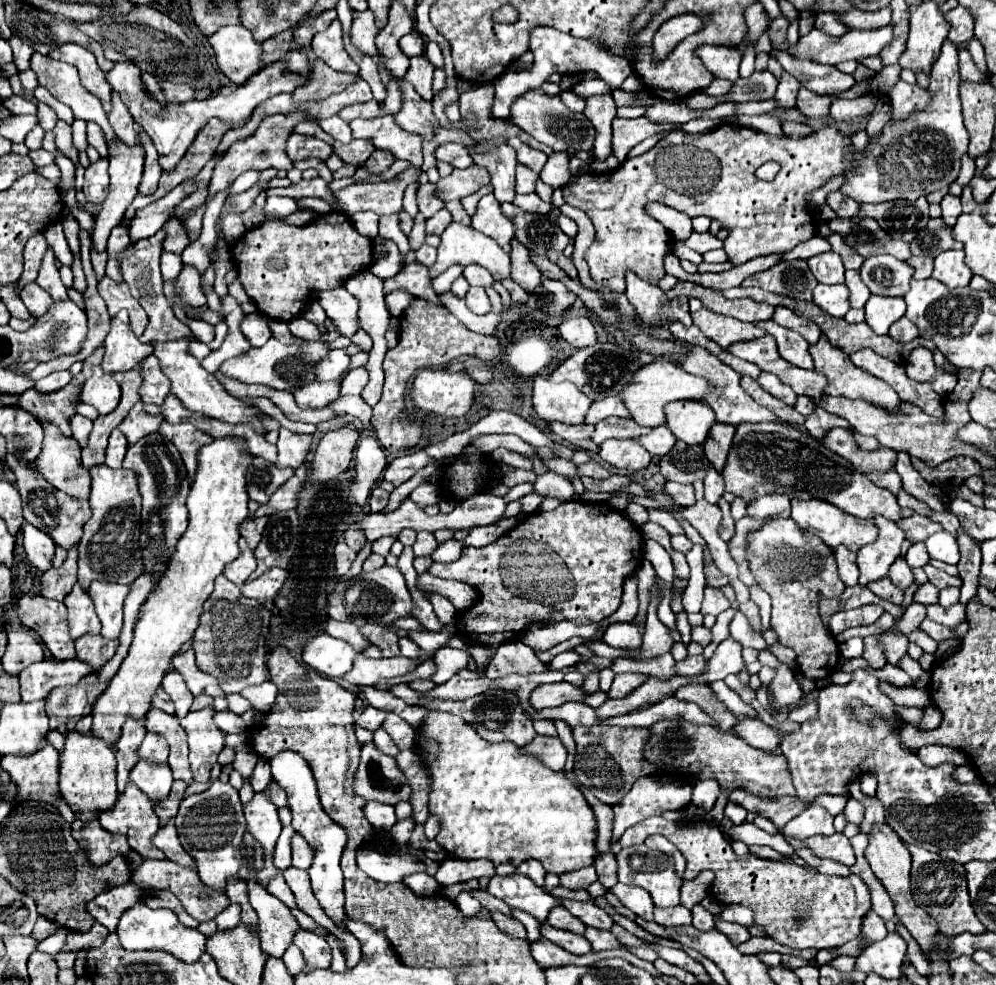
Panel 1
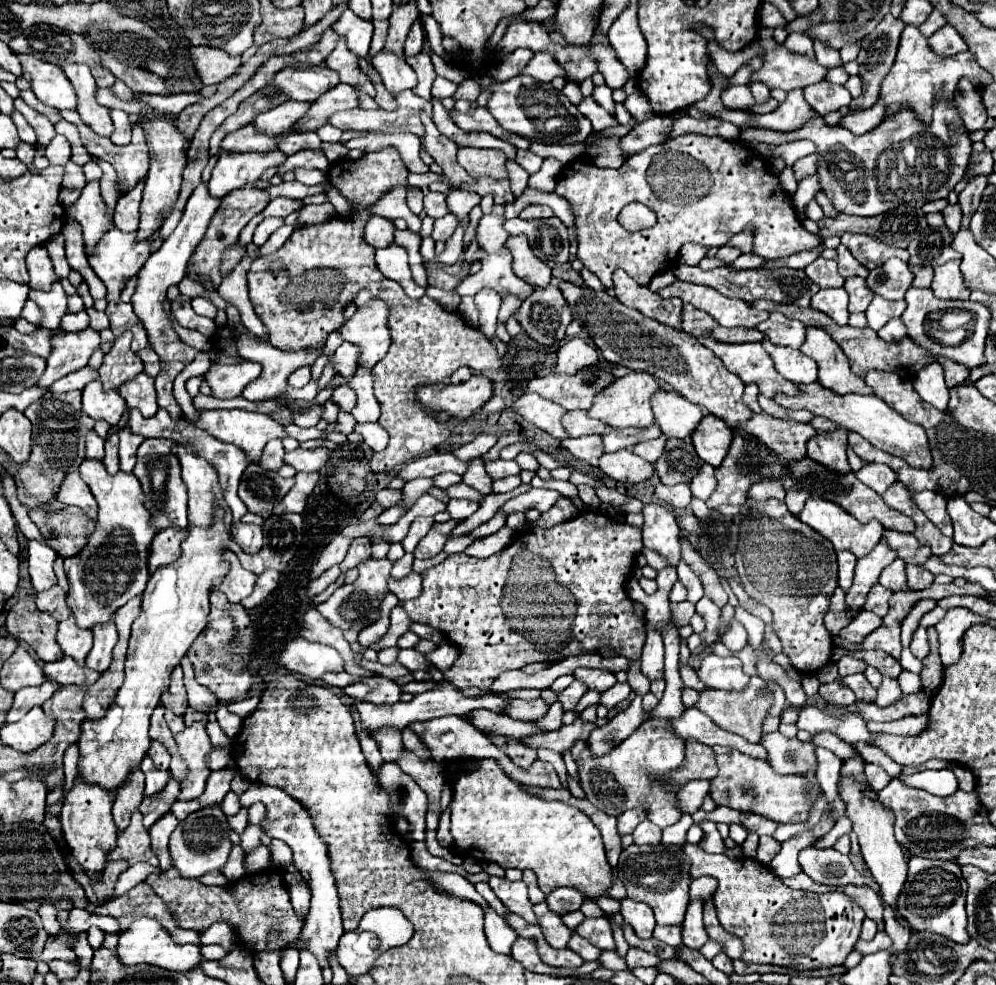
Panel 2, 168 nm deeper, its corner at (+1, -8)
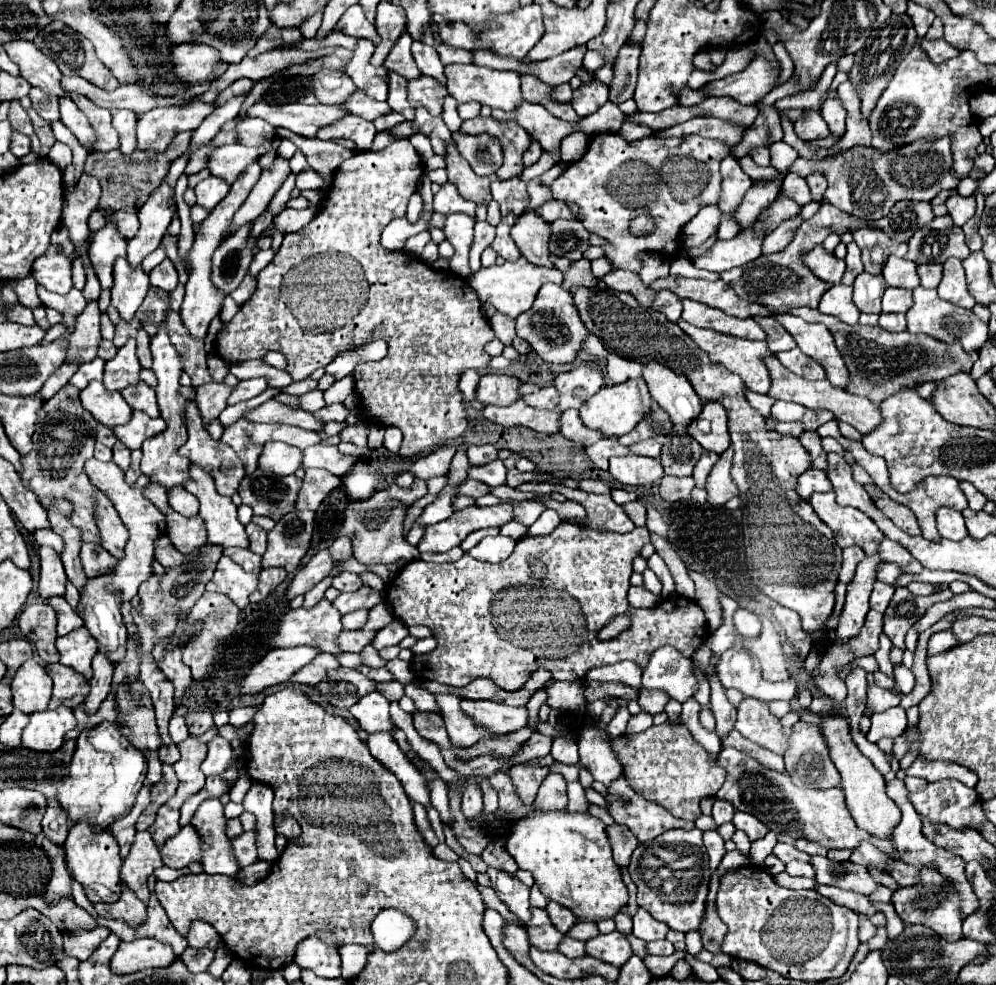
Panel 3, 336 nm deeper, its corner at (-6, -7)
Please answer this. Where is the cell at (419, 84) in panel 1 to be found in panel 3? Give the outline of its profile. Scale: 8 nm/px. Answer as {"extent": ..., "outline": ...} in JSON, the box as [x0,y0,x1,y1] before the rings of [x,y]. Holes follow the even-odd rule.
{"extent":[412,42,446,84],"outline":[[[414,42],[412,44],[412,56],[424,76],[434,78],[440,84],[446,84],[446,74],[444,74],[444,64],[438,58],[438,52],[434,46],[426,46],[424,42]]]}

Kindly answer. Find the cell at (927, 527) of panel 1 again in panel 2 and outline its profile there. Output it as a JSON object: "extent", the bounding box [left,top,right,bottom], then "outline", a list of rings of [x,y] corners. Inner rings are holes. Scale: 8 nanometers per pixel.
{"extent":[883,531,931,565],"outline":[[[883,531],[883,539],[887,545],[897,551],[897,557],[903,559],[905,563],[913,565],[923,565],[931,557],[931,549],[923,547],[915,535],[909,533],[899,533],[899,531]]]}

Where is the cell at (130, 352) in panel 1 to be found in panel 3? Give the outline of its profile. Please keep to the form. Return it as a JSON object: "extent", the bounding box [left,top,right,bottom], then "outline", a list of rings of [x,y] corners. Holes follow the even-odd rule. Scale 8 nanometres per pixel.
{"extent":[104,338,140,390],"outline":[[[128,338],[128,342],[118,348],[118,354],[106,362],[104,368],[104,386],[106,390],[122,390],[128,384],[136,384],[140,380],[140,362],[136,356],[136,338]]]}

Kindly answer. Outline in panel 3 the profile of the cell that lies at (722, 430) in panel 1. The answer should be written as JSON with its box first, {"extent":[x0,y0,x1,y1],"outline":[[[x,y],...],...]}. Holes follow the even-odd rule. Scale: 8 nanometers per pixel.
{"extent":[688,402,730,454],"outline":[[[708,402],[700,416],[688,426],[690,436],[696,438],[696,442],[710,452],[722,454],[730,446],[730,434],[728,434],[728,416],[722,404]]]}

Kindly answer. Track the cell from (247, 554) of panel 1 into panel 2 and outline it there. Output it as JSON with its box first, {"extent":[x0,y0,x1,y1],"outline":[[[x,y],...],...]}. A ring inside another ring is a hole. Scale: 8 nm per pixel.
{"extent":[219,551,257,603],"outline":[[[225,551],[223,561],[229,563],[229,573],[221,581],[219,591],[225,593],[231,603],[239,603],[247,595],[251,595],[251,591],[255,587],[255,581],[257,581],[257,575],[247,571],[247,569],[243,569],[239,559],[237,559],[237,555],[233,551]]]}

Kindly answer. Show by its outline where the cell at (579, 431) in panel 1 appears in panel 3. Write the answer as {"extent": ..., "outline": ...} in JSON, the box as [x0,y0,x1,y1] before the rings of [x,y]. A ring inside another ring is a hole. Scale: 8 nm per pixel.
{"extent":[586,438,630,470],"outline":[[[600,438],[596,444],[586,448],[588,458],[602,470],[608,470],[608,458],[612,456],[626,456],[630,450],[626,446],[620,446],[618,440],[612,438]]]}

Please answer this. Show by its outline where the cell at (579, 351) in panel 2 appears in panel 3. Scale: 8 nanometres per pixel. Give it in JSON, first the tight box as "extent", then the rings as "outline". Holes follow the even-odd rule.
{"extent":[554,360,604,412],"outline":[[[598,360],[578,362],[576,368],[560,372],[554,378],[554,386],[560,392],[560,404],[556,410],[564,412],[568,408],[580,408],[590,396],[594,396],[604,386],[604,374]]]}

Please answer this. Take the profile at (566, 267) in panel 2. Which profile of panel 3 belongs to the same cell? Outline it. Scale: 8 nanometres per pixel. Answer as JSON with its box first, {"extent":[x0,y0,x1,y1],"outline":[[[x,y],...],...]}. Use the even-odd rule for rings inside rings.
{"extent":[556,260,596,290],"outline":[[[556,260],[560,264],[556,264],[556,268],[564,274],[564,282],[562,286],[566,290],[574,290],[576,286],[586,286],[586,288],[594,288],[596,286],[596,278],[592,276],[592,270],[590,270],[590,262],[588,260],[576,260],[576,262],[570,262],[570,260]]]}

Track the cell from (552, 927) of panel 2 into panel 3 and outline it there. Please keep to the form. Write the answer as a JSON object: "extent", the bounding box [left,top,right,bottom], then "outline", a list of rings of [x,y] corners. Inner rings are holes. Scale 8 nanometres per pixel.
{"extent":[524,910,566,950],"outline":[[[532,910],[532,920],[524,924],[528,932],[530,944],[538,946],[540,950],[558,950],[558,944],[566,934],[562,934],[556,926],[552,926],[546,910]]]}

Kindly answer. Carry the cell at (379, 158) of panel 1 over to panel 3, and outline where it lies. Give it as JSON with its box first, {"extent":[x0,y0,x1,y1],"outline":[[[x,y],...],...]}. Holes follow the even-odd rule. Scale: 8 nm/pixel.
{"extent":[214,138,494,458],"outline":[[[396,138],[384,150],[356,152],[352,158],[344,160],[334,172],[332,186],[326,192],[314,222],[306,230],[284,236],[284,242],[278,254],[274,256],[274,260],[258,274],[256,292],[246,304],[240,306],[238,314],[226,326],[222,326],[214,342],[218,356],[228,364],[262,358],[270,350],[282,352],[288,360],[286,372],[294,380],[304,380],[314,370],[318,370],[318,366],[328,366],[328,362],[334,360],[342,350],[356,346],[358,340],[386,338],[388,356],[380,362],[368,362],[358,366],[354,370],[354,378],[356,378],[356,392],[362,398],[360,400],[362,414],[374,414],[374,420],[378,424],[396,426],[402,430],[404,440],[398,450],[400,458],[414,458],[424,452],[428,454],[464,434],[466,412],[462,404],[462,394],[458,390],[458,380],[464,370],[468,368],[482,370],[490,364],[492,356],[484,352],[484,346],[494,338],[490,324],[480,314],[480,300],[464,278],[454,276],[452,272],[436,272],[426,262],[412,260],[404,252],[390,252],[380,246],[382,228],[390,220],[402,218],[406,214],[408,198],[416,192],[416,184],[422,172],[424,172],[422,158],[418,158],[418,152],[414,150],[414,146],[410,146],[408,138]],[[324,252],[348,254],[362,266],[364,278],[368,282],[368,298],[362,310],[350,320],[350,324],[336,330],[306,332],[300,326],[298,318],[292,314],[292,310],[280,300],[280,288],[284,276],[294,266]]]}

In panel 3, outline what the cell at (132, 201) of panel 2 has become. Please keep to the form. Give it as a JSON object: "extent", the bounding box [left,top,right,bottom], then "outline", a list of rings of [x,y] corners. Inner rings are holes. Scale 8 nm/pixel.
{"extent":[114,210,138,238],"outline":[[[130,210],[130,212],[116,212],[114,214],[114,222],[116,222],[116,226],[118,226],[118,230],[120,230],[120,234],[124,236],[124,238],[134,238],[136,236],[136,232],[138,232],[138,212],[136,210]]]}

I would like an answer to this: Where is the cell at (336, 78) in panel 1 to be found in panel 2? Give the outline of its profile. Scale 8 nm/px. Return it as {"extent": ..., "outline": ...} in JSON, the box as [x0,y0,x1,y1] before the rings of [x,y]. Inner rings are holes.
{"extent":[253,101,311,137],"outline":[[[287,101],[275,109],[269,109],[265,113],[259,113],[253,119],[253,127],[269,137],[281,135],[283,131],[287,131],[295,121],[299,121],[307,111],[309,111],[311,103],[299,103],[299,101]]]}

